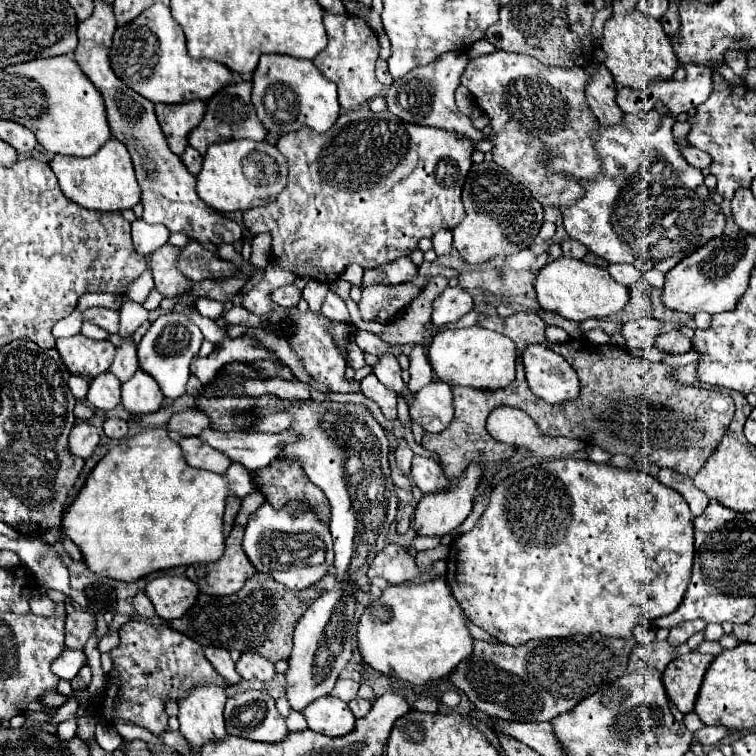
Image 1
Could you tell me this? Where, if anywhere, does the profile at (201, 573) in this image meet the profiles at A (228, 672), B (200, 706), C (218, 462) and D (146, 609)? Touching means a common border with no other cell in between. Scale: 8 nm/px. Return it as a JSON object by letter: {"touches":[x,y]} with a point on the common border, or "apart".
{"A":"apart","B":"apart","C":"apart","D":"apart"}

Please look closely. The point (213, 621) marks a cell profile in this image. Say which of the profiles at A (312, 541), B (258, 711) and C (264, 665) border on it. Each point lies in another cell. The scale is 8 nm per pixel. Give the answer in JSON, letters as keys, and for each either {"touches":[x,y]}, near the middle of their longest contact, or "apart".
{"A":{"touches":[282,584]},"B":"apart","C":{"touches":[260,655]}}

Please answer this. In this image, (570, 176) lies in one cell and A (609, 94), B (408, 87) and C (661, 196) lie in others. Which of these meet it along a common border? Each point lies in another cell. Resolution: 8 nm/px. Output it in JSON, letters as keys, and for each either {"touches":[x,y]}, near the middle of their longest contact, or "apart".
{"A":{"touches":[589,105]},"B":{"touches":[463,71]},"C":{"touches":[594,176]}}

